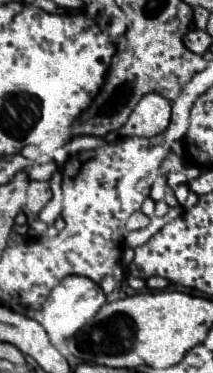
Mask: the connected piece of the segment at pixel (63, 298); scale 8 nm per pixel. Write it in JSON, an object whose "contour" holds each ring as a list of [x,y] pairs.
{"contour":[[[66,276],[62,278],[62,282],[58,286],[54,286],[54,290],[50,292],[50,298],[46,300],[44,308],[36,314],[36,320],[44,326],[44,330],[50,336],[50,342],[60,348],[66,344],[68,338],[72,338],[98,310],[100,306],[106,302],[106,294],[100,288],[100,284],[90,282],[90,278],[82,278],[82,276]]]}

